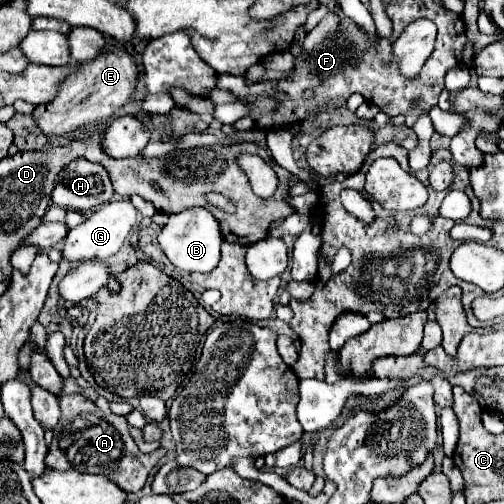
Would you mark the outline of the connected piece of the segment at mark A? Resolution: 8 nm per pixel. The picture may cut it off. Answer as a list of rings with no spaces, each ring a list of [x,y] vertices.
[[[80,393],[62,395],[60,397],[60,425],[54,429],[54,441],[48,451],[48,467],[58,471],[80,471],[80,473],[102,473],[108,479],[116,481],[126,493],[138,493],[150,471],[156,467],[156,463],[166,455],[164,449],[158,449],[150,455],[144,455],[134,439],[130,437],[130,429],[124,417],[114,413],[104,413],[98,409],[98,405]]]

